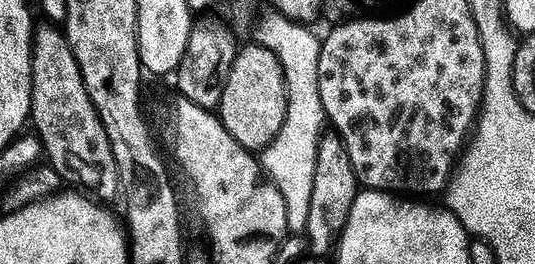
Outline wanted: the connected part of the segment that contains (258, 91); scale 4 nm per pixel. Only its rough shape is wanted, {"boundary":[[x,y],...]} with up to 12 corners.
{"boundary":[[261,44],[236,52],[217,116],[259,155],[285,127],[287,84]]}

